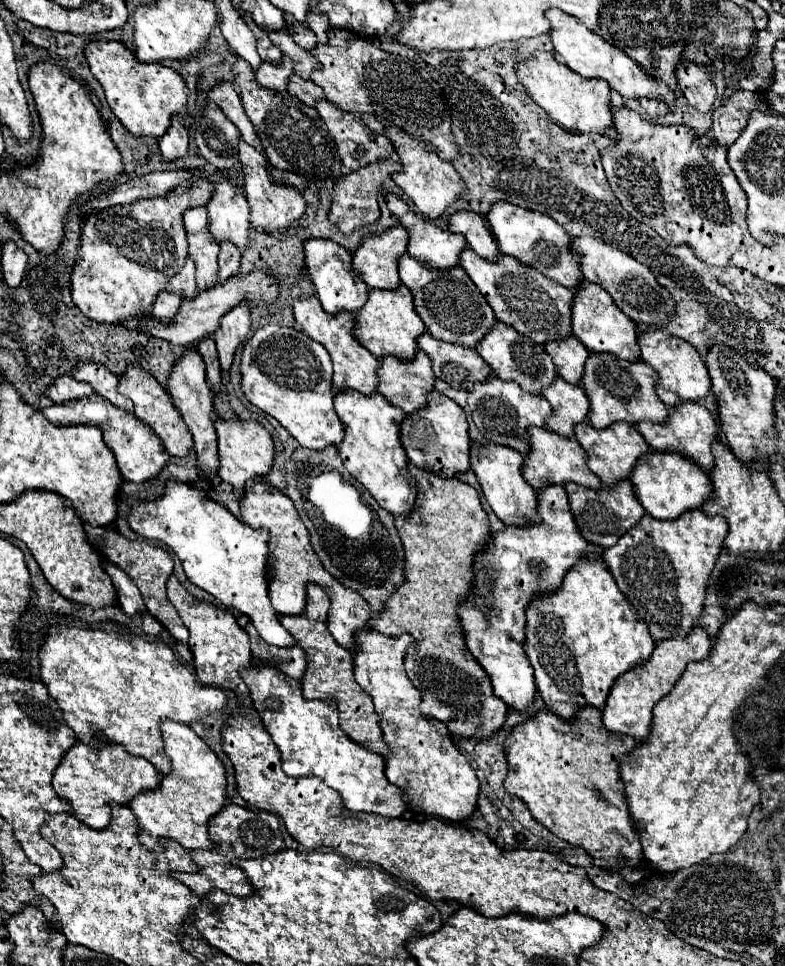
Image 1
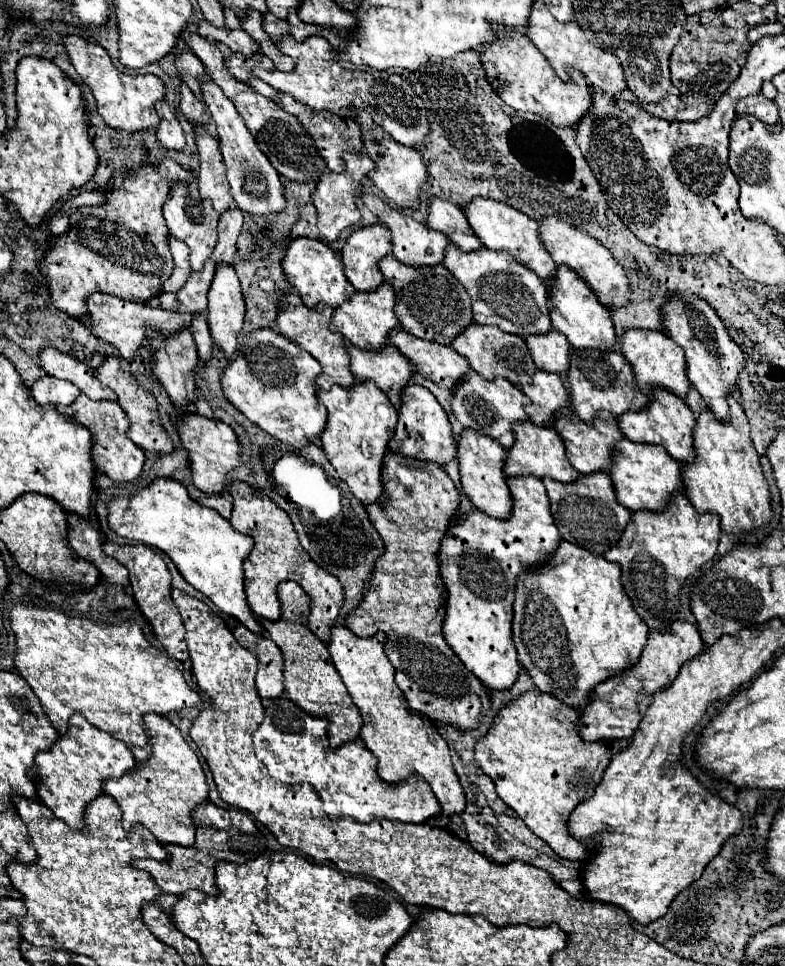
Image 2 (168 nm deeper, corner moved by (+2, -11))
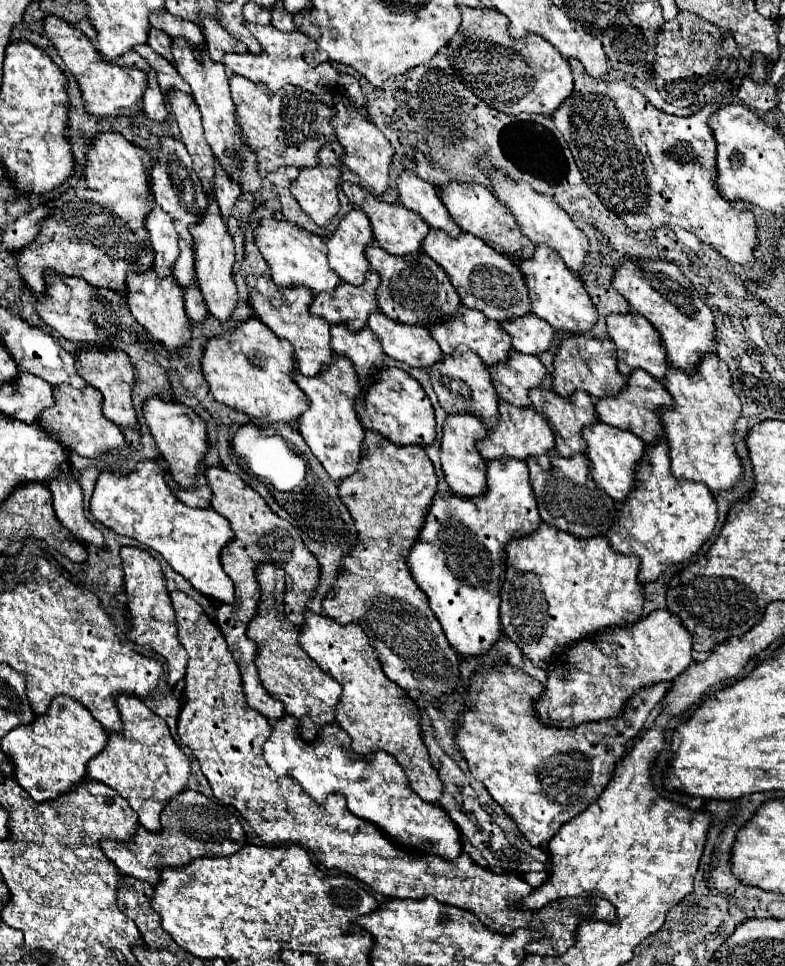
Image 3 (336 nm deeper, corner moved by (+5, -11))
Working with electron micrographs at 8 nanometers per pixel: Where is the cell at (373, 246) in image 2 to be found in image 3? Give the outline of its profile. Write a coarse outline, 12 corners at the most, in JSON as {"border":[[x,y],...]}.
{"border":[[358,208],[328,238],[328,262],[360,286],[370,270],[372,224]]}

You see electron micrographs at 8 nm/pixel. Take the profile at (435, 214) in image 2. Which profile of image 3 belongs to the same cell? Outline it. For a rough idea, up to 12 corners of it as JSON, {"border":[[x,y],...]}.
{"border":[[400,174],[400,202],[452,238],[462,232],[436,188]]}

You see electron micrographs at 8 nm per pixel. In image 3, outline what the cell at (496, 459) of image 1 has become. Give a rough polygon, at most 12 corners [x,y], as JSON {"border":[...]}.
{"border":[[466,414],[444,422],[440,460],[452,492],[484,496],[476,442],[488,428]]}

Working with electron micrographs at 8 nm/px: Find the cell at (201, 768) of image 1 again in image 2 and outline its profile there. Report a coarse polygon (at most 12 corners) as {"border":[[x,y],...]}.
{"border":[[143,720],[149,758],[101,788],[163,844],[191,846],[207,778],[177,726]]}

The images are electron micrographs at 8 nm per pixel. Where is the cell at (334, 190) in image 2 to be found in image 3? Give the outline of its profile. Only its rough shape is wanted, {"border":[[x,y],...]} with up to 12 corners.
{"border":[[340,142],[322,148],[322,164],[302,168],[292,194],[326,228],[340,210]]}

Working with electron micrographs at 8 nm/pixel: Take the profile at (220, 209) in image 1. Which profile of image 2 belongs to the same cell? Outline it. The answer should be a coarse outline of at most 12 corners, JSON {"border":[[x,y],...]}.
{"border":[[193,126],[199,192],[221,214],[233,206],[219,142]]}

